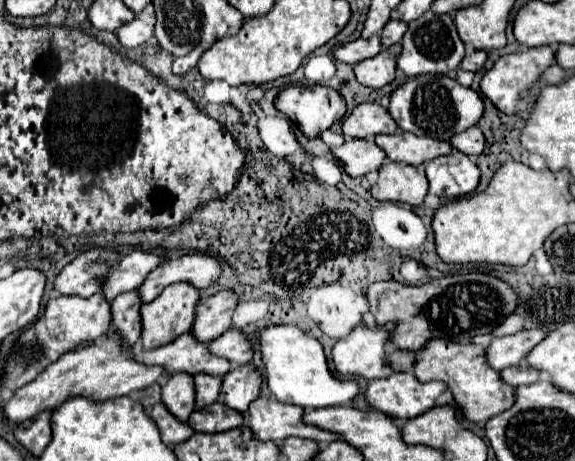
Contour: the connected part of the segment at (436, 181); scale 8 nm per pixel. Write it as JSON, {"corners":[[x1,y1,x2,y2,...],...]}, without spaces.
{"corners":[[457,150,429,160,429,164,425,162,425,174,429,180,429,192,447,200,463,198,479,186,477,164]]}

